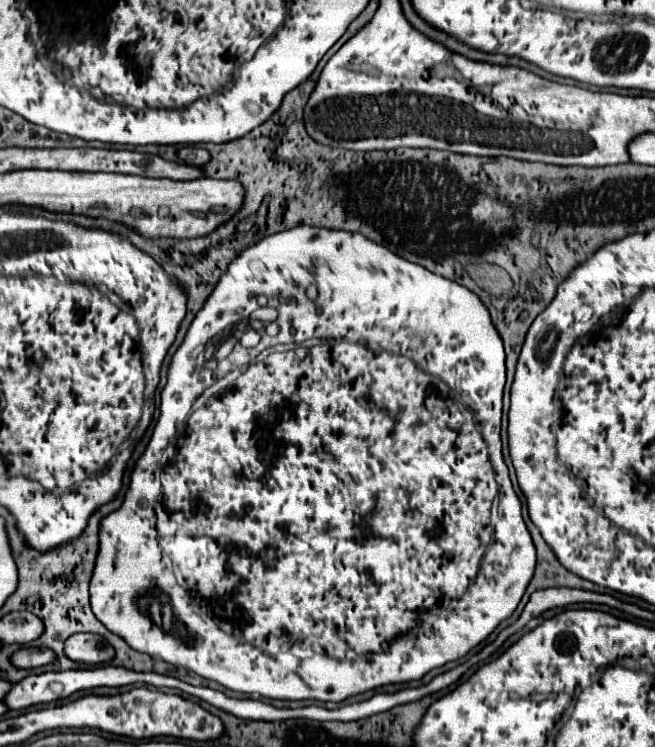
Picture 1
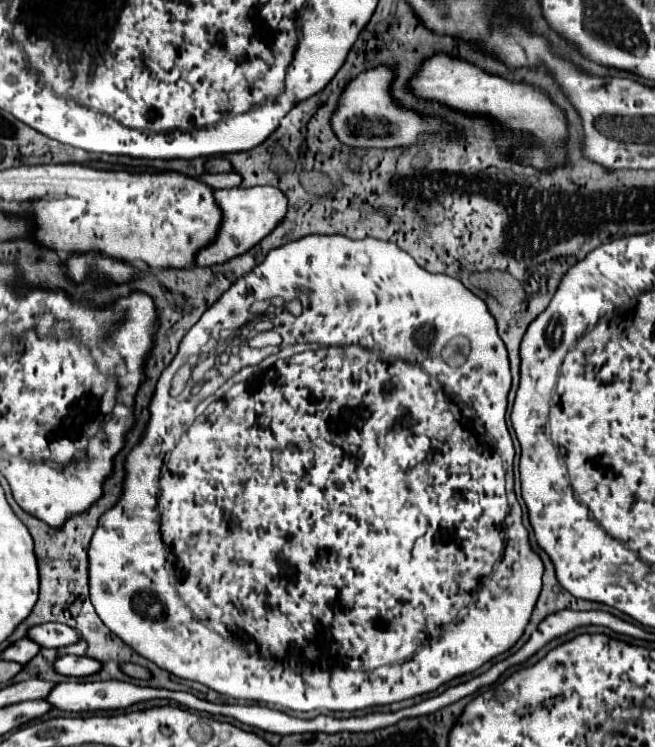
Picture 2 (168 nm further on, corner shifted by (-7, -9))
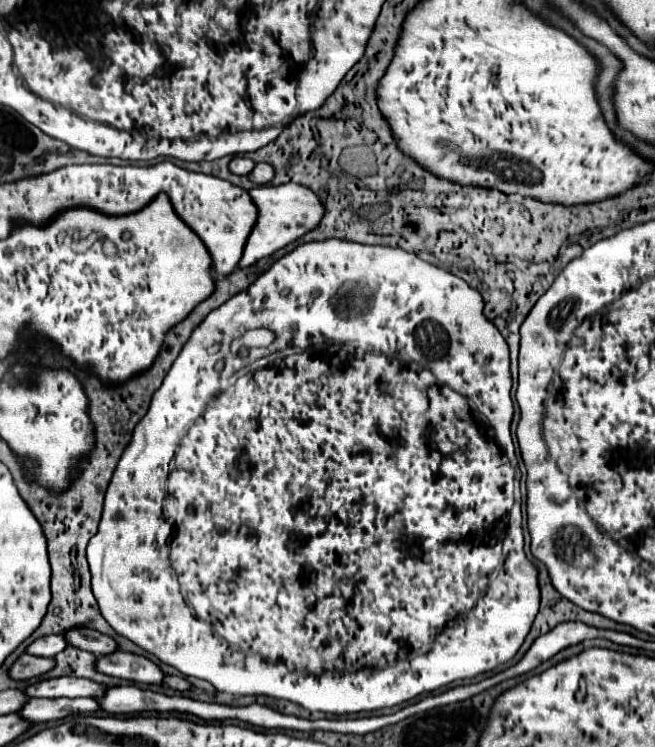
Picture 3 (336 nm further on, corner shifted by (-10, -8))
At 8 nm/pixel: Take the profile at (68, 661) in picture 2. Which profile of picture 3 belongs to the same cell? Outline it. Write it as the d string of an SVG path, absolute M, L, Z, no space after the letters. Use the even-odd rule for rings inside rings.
M126 651L112 653L110 657L98 657L96 669L112 677L130 679L138 683L154 683L154 685L164 683L164 673L158 669L158 665L154 665L150 659L142 655L134 655Z

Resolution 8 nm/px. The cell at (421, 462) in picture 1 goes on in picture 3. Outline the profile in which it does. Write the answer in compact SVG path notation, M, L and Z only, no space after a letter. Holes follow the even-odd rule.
M326 239L326 241L298 245L294 251L290 251L288 255L278 259L266 273L262 273L246 291L242 291L236 297L232 297L230 301L226 301L226 305L222 305L222 309L216 309L214 313L210 313L210 317L206 317L206 321L202 321L202 325L198 325L198 329L194 329L194 337L190 337L190 341L184 345L182 353L178 355L178 361L174 361L174 365L170 367L158 393L154 393L152 405L150 405L146 417L142 417L142 421L138 423L138 429L134 429L132 441L124 449L124 453L118 461L118 467L114 471L114 477L110 479L98 533L88 541L88 547L86 547L86 559L90 565L90 573L92 573L92 593L100 605L104 619L110 623L110 627L118 635L134 641L144 651L156 655L162 663L176 667L180 673L184 673L188 677L198 677L198 679L210 681L218 691L224 691L230 695L268 695L268 697L276 697L276 699L288 699L288 701L294 701L294 703L306 707L308 711L328 711L328 713L336 713L336 715L394 707L394 705L414 699L420 693L436 691L458 679L472 679L480 673L496 669L502 663L508 663L520 649L524 637L528 635L528 631L534 623L534 617L536 617L538 605L540 605L540 589L538 589L538 579L536 579L536 575L538 575L536 567L526 559L526 553L524 553L519 484L515 486L515 504L512 507L512 503L514 503L514 495L512 495L514 469L510 469L510 463L517 466L517 458L512 437L510 437L514 405L510 399L512 385L510 385L508 345L506 345L504 337L500 335L500 331L494 327L494 323L484 317L482 309L484 309L482 295L478 295L464 279L460 279L436 265L422 261L414 253L408 253L408 251L396 249L396 247L384 247L384 245L362 245L362 243L344 241L344 239ZM284 289L288 291L286 295L282 295ZM260 327L264 327L276 335L276 339L270 345L270 353L272 353L270 359L262 357L264 363L260 367L256 367L254 373L250 373L250 377L242 375L234 383L234 389L228 387L228 389L220 391L220 383L230 377L230 365L224 367L222 371L216 371L216 363L218 361L230 363L230 341L236 337L242 337L250 329L260 329ZM216 343L220 343L220 349L218 349L218 353L210 355L208 349ZM274 345L290 345L290 347L298 347L298 349L292 349L290 353L274 353ZM316 345L322 345L322 349L310 349ZM400 361L406 361L406 367L400 367ZM232 409L236 409L236 411L232 411ZM448 505L454 505L454 507L448 507Z

